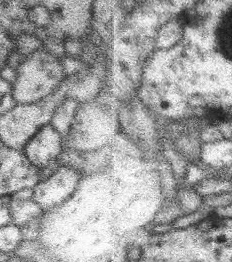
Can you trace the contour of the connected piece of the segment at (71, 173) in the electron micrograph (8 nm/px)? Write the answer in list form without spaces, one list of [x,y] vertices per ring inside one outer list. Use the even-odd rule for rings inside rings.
[[[56,166],[56,171],[47,179],[40,180],[34,187],[32,201],[36,201],[43,211],[64,203],[77,188],[81,173],[74,168]]]

